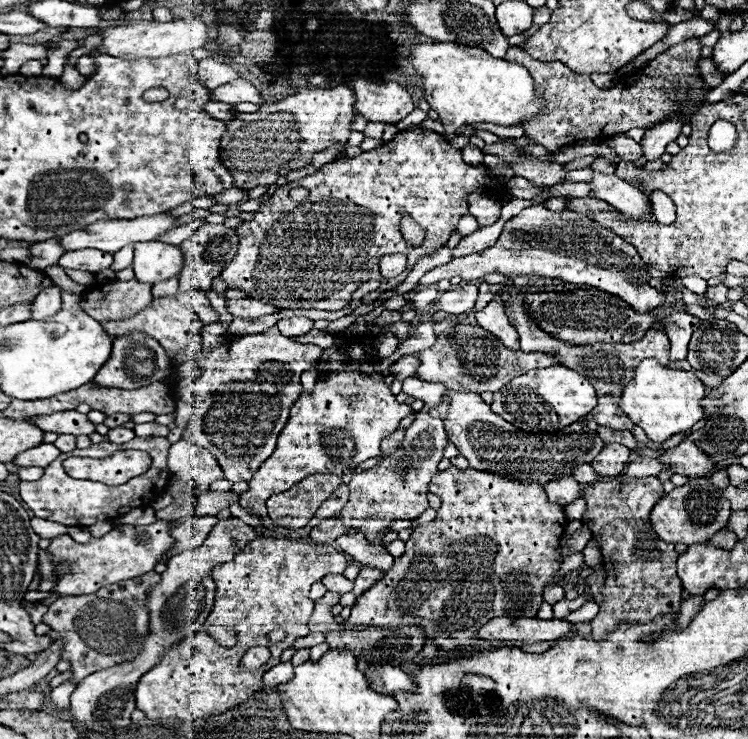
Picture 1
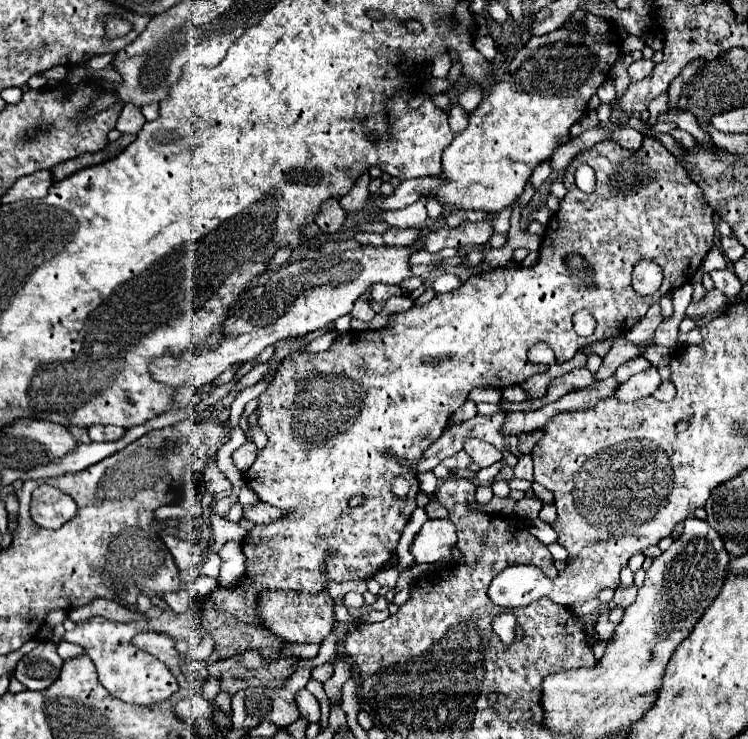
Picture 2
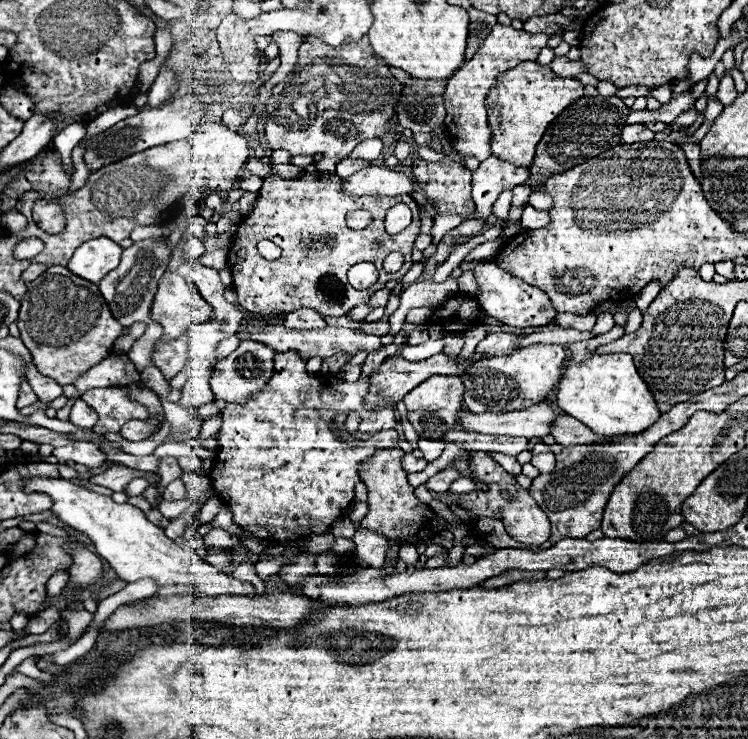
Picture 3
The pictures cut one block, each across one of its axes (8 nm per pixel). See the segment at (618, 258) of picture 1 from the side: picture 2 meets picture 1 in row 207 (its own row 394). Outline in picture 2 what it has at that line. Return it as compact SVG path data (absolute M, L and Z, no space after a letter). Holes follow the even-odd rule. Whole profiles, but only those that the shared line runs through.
M536 374L528 382L524 382L522 388L530 394L530 398L542 398L546 394L546 376L544 374Z

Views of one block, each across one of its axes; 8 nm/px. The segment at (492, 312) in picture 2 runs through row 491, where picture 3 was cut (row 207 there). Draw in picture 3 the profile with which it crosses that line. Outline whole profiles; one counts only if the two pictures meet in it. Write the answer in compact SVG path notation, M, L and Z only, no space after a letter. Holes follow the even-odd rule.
M270 174L258 192L256 206L248 212L236 228L232 246L228 252L228 266L232 272L238 306L262 316L288 314L298 308L312 308L322 316L344 316L356 304L364 304L370 296L386 286L390 280L398 280L412 266L410 252L416 236L420 234L420 208L408 196L348 196L342 192L342 180L336 174L302 174L294 180ZM404 202L412 210L412 224L390 236L384 230L384 216L390 206ZM352 210L368 210L372 214L370 226L352 230L346 224L346 216ZM260 240L270 240L282 248L278 260L262 260L256 250ZM380 242L382 246L372 246ZM390 252L404 256L404 266L396 274L388 274L382 268L384 258ZM358 262L374 262L378 266L378 282L368 290L350 290L346 272Z

